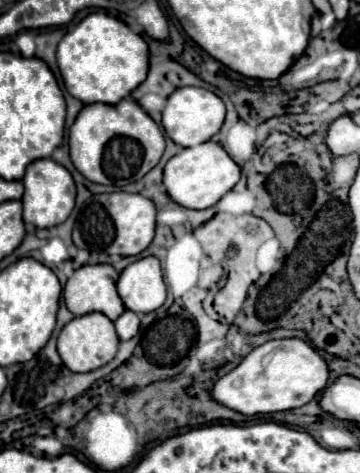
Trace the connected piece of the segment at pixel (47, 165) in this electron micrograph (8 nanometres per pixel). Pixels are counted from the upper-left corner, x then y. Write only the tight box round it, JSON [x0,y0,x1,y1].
[22,158,76,228]

